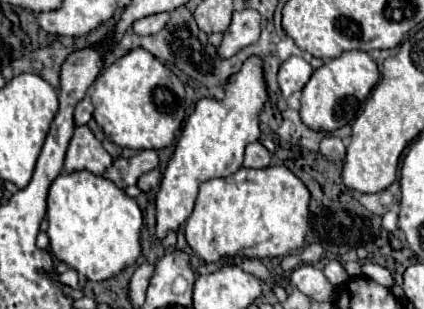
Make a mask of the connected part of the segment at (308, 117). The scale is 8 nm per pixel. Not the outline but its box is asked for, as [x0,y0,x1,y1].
[300,51,380,131]

